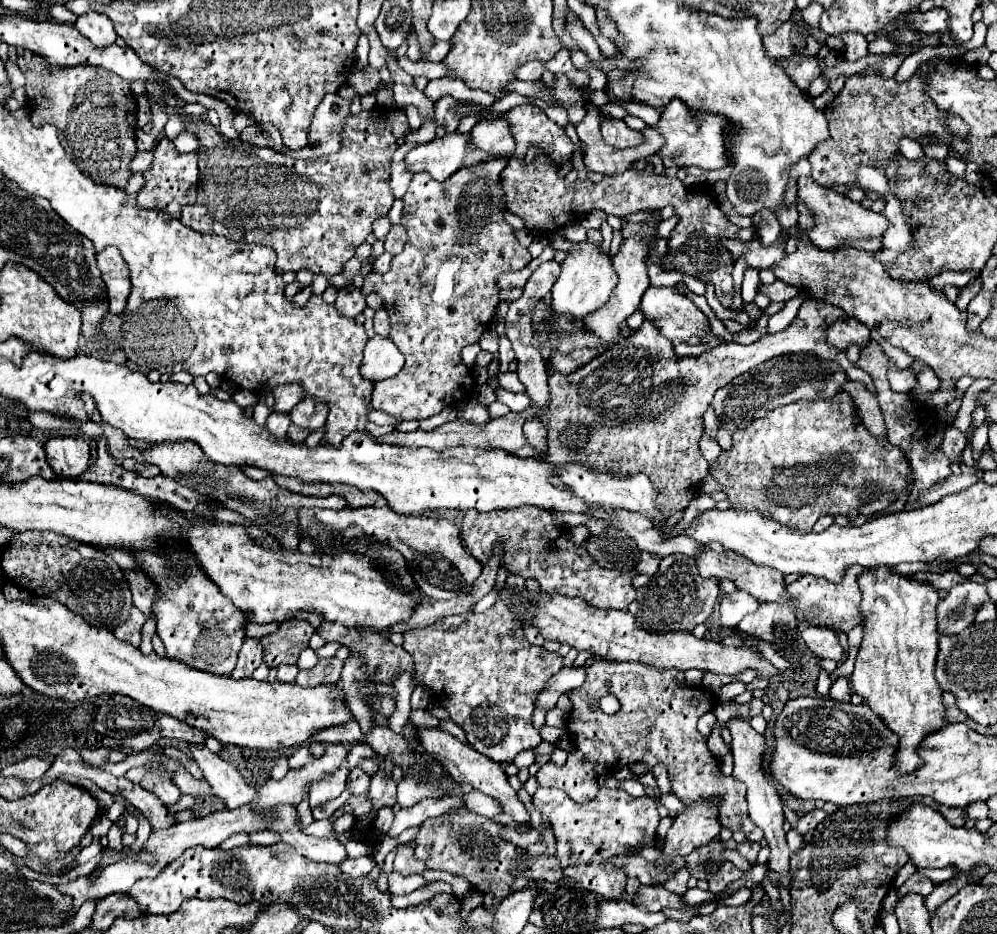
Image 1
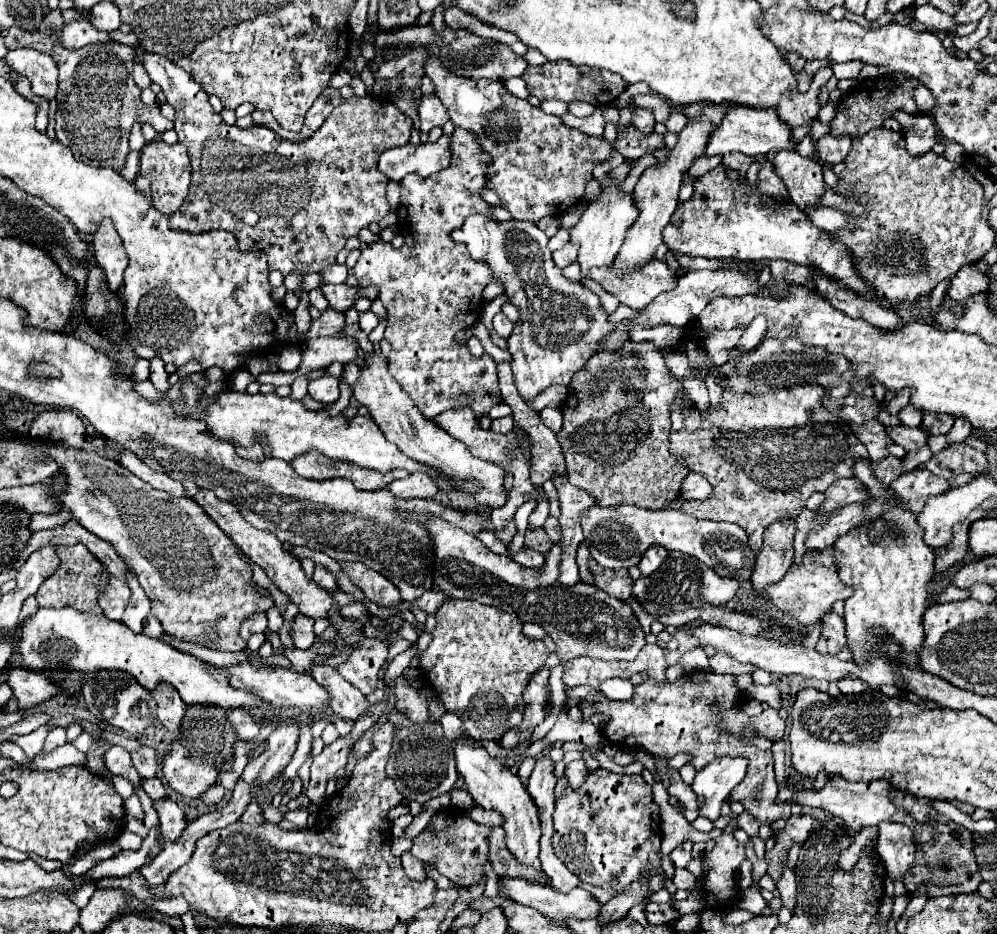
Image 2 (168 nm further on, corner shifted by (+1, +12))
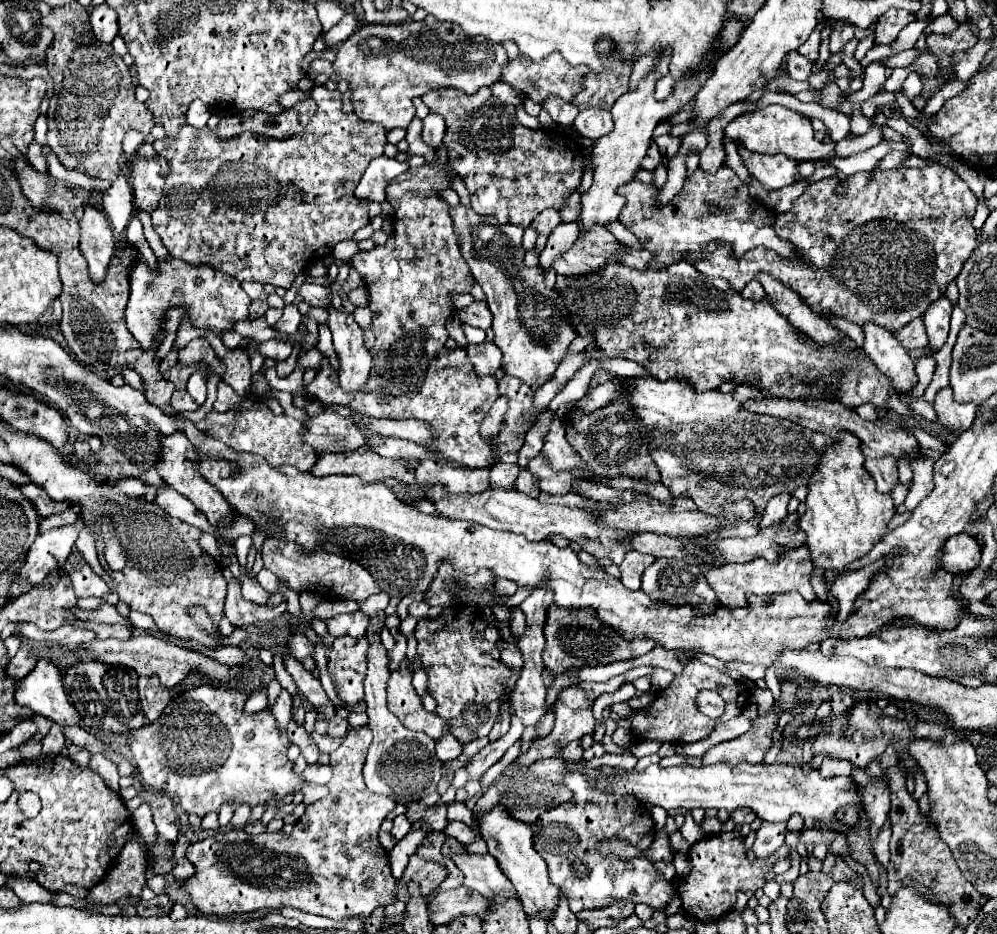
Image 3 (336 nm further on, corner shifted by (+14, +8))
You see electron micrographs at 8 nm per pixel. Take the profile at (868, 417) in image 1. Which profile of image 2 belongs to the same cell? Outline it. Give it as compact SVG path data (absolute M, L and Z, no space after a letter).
M896 426L888 428L890 438L900 444L906 452L918 452L928 442L928 434L920 428L908 428L908 426Z

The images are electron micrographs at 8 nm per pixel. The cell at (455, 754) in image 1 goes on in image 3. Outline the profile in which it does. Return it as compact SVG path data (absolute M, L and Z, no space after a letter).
M501 804L493 806L485 814L479 814L477 824L479 824L481 838L487 842L489 854L499 862L505 876L509 876L509 880L513 882L525 912L527 914L537 914L539 910L547 910L549 916L551 916L553 908L557 906L559 888L549 882L547 864L545 864L545 860L541 860L541 856L533 848L533 828L531 828L531 824L515 820L507 812L507 808L501 806Z

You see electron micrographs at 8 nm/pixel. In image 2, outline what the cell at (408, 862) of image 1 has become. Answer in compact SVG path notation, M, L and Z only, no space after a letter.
M410 852L402 854L402 866L404 866L404 870L406 870L406 874L408 874L410 880L418 880L418 882L426 880L424 864L418 858L414 858Z

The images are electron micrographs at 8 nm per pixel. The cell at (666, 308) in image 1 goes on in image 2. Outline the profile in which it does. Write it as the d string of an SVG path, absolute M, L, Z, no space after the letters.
M656 258L632 274L614 272L614 266L592 268L590 278L634 310L646 308L658 294L668 292L678 284L676 272L672 272L662 260Z

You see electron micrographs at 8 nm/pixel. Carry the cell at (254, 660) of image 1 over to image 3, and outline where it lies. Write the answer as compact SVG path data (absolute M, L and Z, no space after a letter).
M232 578L227 586L227 600L225 600L225 616L233 626L248 626L261 621L273 621L277 616L287 611L287 600L275 607L257 605L245 600L241 593L241 586L237 579Z

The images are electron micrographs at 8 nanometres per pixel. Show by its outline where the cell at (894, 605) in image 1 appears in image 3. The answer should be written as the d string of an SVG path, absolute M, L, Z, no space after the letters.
M841 432L833 448L825 450L825 460L821 460L821 468L813 474L813 480L809 482L809 494L807 494L807 512L799 520L799 528L805 532L807 540L805 546L811 552L813 568L821 568L823 572L835 570L835 580L825 582L839 602L837 620L843 622L855 612L855 602L859 594L863 594L873 576L877 576L885 564L895 562L903 548L895 548L891 554L879 558L877 562L869 562L867 566L859 570L849 570L847 566L855 560L861 560L867 556L867 552L873 548L873 544L881 542L885 538L887 524L895 516L895 504L889 494L883 494L875 488L875 480L863 466L865 456L859 450L859 440L853 434Z

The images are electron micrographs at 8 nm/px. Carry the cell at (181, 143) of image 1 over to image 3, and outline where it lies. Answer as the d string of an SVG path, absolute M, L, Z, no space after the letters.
M77 2L61 6L61 8L53 8L45 18L41 18L41 24L51 28L55 34L51 46L45 52L45 66L55 84L55 88L53 88L55 92L51 96L51 106L47 112L47 120L49 120L47 144L59 156L61 164L67 170L83 172L89 178L115 180L119 174L117 162L123 152L123 148L121 148L123 134L129 128L137 128L148 136L155 124L153 116L147 110L147 106L135 98L131 74L129 74L129 68L125 66L123 58L119 54L115 54L109 44L101 44L95 36L91 36L87 8L79 6Z

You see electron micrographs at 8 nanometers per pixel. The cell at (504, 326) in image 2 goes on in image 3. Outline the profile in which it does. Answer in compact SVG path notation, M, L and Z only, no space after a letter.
M473 302L471 306L459 310L459 318L461 318L461 322L475 326L475 328L481 328L481 330L491 328L491 312L485 302Z

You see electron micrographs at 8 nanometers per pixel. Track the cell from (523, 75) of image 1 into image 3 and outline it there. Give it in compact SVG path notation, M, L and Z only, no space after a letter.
M427 16L421 22L407 20L403 24L365 24L337 48L333 70L349 82L353 90L353 106L357 116L377 122L385 128L407 128L413 120L413 98L425 92L451 86L465 94L475 94L483 86L501 80L505 54L485 42L483 36L465 36L453 24L441 24Z

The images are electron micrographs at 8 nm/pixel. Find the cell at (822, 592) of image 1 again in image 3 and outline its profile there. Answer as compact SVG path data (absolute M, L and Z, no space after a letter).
M806 546L798 549L788 550L779 558L779 562L767 562L765 558L755 558L751 562L743 564L725 564L721 568L711 568L705 572L705 578L709 586L715 590L719 596L721 604L725 606L745 606L747 604L747 594L759 594L765 596L765 592L791 592L797 590L805 600L817 600L817 594L811 586L811 570L813 568L810 553Z

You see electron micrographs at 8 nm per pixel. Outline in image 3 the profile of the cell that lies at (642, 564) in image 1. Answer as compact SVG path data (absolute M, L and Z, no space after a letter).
M629 552L629 556L625 556L621 568L621 582L629 588L629 590L639 590L641 586L641 574L647 566L651 566L655 562L653 556L649 554L641 554L641 552Z

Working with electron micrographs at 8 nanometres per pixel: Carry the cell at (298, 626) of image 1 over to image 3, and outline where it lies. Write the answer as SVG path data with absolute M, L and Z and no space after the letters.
M301 632L291 634L291 638L287 640L287 650L289 650L289 654L291 654L295 660L299 660L305 668L309 668L309 670L315 668L315 660L311 658L313 646L311 646L311 642L307 640L305 634L301 634Z

